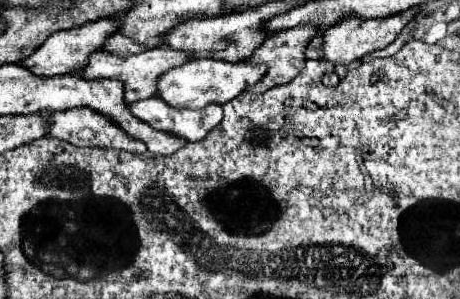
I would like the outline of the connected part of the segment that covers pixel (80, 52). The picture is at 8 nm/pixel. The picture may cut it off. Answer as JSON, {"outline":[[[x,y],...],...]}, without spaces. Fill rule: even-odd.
{"outline":[[[100,18],[96,22],[88,22],[84,26],[78,28],[70,28],[70,30],[60,30],[56,34],[52,34],[40,48],[34,50],[34,54],[30,54],[28,58],[20,60],[18,64],[24,66],[26,70],[30,70],[36,76],[58,76],[58,74],[70,74],[78,68],[82,68],[88,60],[88,56],[94,50],[100,50],[106,36],[110,32],[114,32],[118,28],[118,24],[114,24],[112,18]]]}

